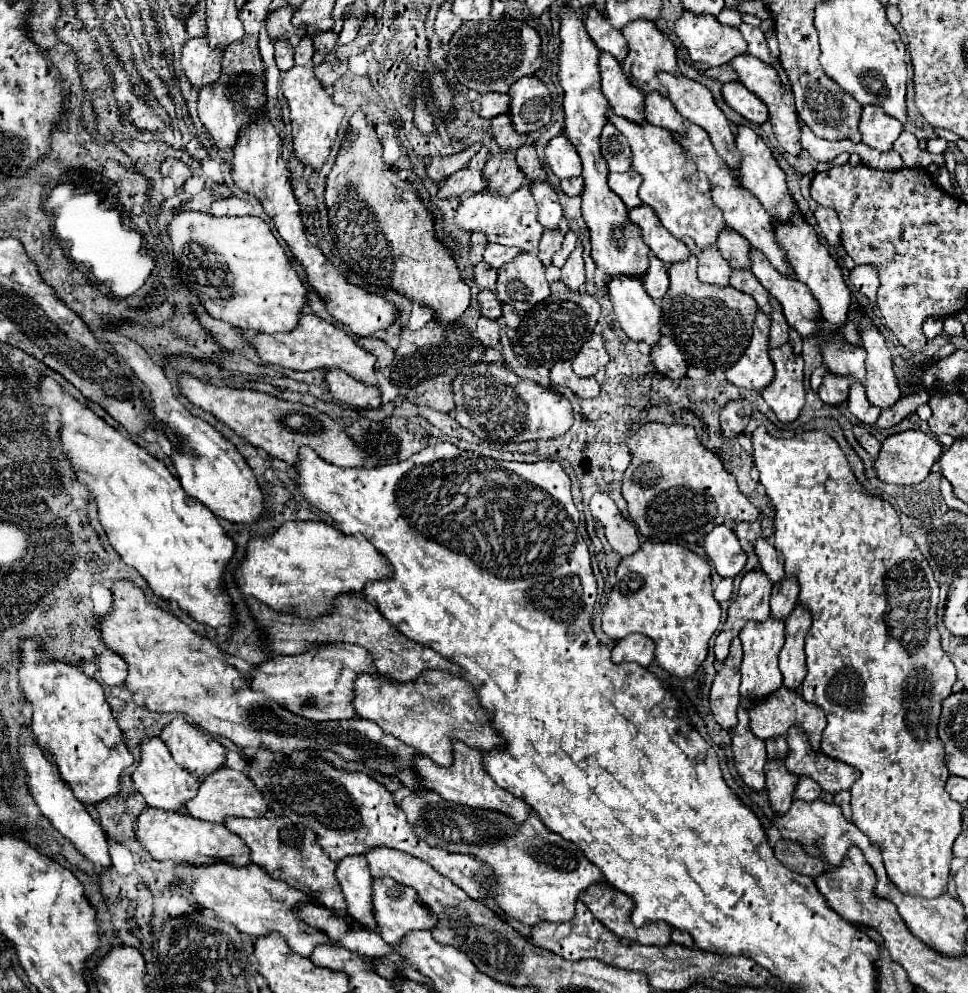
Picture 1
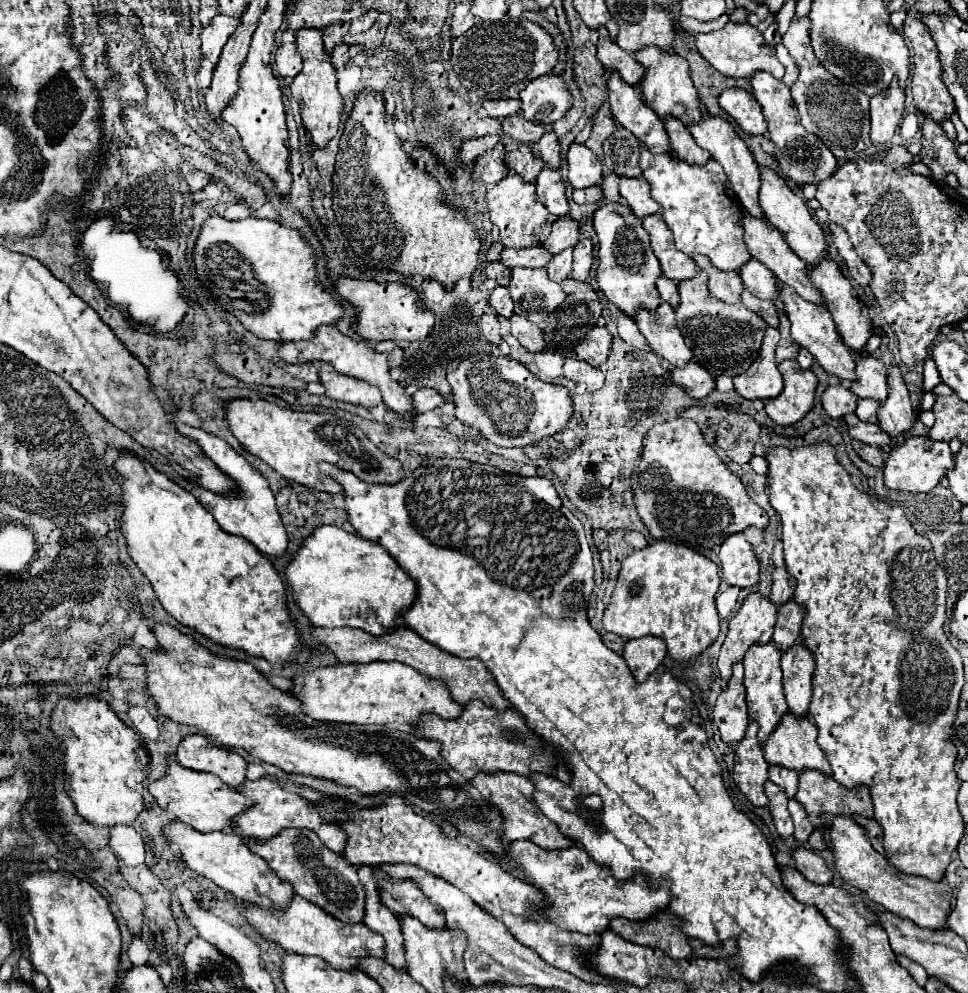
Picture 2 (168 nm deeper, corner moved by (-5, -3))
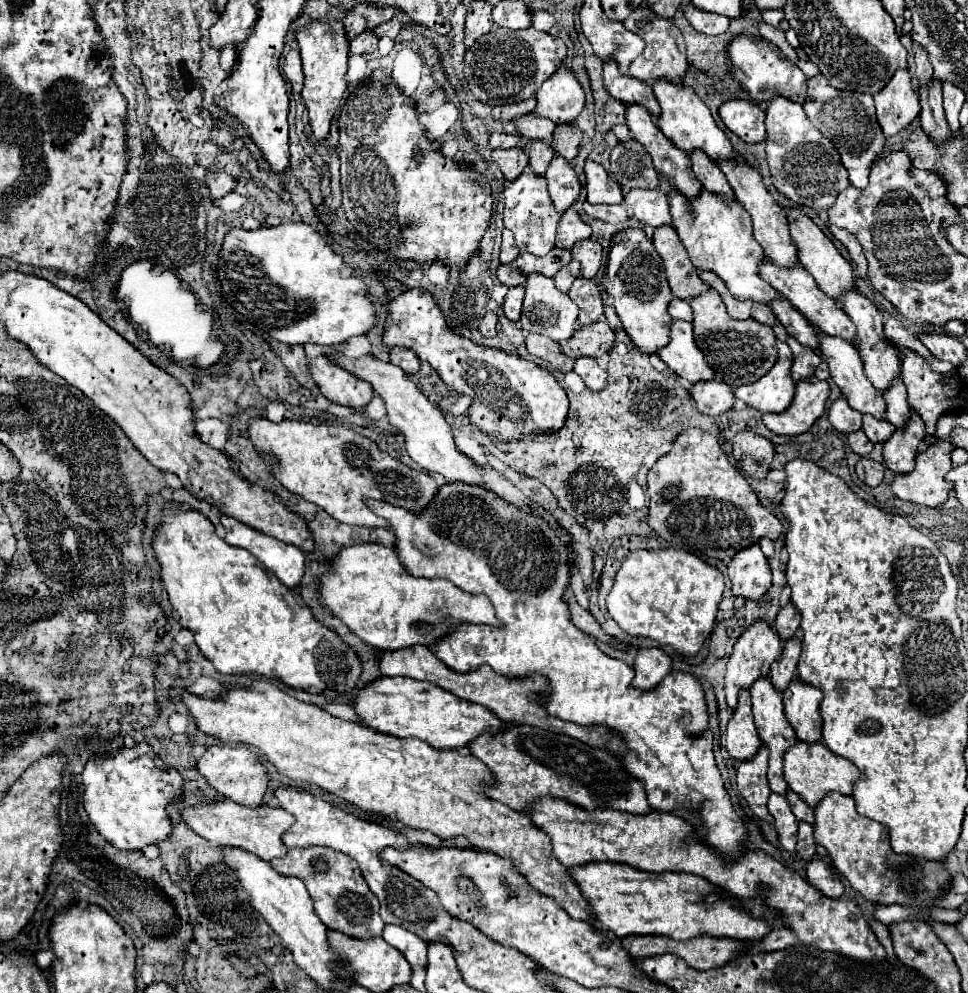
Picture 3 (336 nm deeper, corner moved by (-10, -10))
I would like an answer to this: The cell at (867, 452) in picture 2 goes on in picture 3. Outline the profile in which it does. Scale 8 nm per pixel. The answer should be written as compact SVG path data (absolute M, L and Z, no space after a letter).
M860 458L860 462L856 464L856 476L864 484L876 488L882 482L882 478L884 478L884 466L880 462L870 460L870 458Z

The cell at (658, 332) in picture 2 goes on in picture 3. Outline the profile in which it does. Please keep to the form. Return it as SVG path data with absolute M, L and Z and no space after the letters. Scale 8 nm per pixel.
M684 320L672 322L670 344L666 348L658 350L658 356L680 378L686 378L692 384L714 378L714 370L708 366L708 362L704 360L704 354L696 346L692 324L686 324Z

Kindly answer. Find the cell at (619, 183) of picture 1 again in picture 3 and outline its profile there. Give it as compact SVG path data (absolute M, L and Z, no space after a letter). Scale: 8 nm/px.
M630 190L624 196L624 204L628 206L630 214L652 228L672 224L672 216L668 210L668 198L662 190Z

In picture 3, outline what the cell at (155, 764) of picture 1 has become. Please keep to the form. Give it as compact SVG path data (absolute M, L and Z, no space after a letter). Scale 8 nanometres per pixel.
M218 800L208 806L186 806L182 810L182 818L186 826L190 826L198 836L206 838L214 846L232 846L232 848L242 848L258 858L270 862L274 858L284 858L288 854L288 848L282 842L282 834L294 824L294 816L288 814L282 808L274 806L240 806L234 800Z

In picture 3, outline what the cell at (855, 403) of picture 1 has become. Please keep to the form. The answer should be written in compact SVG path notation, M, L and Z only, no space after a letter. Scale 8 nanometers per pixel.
M864 416L862 430L868 436L868 440L872 444L876 444L876 442L886 442L894 434L896 428L894 428L894 424L886 422L886 420L874 420L872 416Z

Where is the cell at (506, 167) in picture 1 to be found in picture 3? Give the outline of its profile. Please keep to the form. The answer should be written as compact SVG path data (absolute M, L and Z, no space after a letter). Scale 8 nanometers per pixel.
M528 140L524 144L524 152L530 156L530 170L534 170L538 176L544 176L550 160L554 158L554 148L544 140Z

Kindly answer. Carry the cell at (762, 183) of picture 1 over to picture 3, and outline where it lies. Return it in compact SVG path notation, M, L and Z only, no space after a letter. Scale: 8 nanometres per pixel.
M790 208L786 210L786 218L790 222L790 236L794 240L794 244L798 246L800 252L800 262L802 266L814 276L816 284L820 286L820 290L830 296L832 300L838 300L844 292L854 290L854 270L848 264L848 260L844 260L840 256L840 252L836 250L836 246L826 238L826 234L800 210L800 208Z

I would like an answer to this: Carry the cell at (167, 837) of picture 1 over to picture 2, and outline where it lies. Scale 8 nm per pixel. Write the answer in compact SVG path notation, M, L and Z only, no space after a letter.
M171 821L163 827L163 839L169 847L173 847L181 855L183 863L191 871L215 881L221 889L235 895L237 899L253 901L261 907L271 909L271 907L285 907L293 897L293 887L289 883L279 881L279 877L265 865L265 861L257 853L249 851L249 847L235 833L223 833L223 831L199 833L181 821Z

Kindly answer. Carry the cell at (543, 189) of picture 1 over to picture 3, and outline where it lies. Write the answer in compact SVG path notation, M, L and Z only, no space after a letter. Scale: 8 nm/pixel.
M554 156L544 178L548 180L548 192L552 196L554 208L558 212L566 212L566 208L570 208L578 200L582 188L578 174L574 172L574 166L566 158Z

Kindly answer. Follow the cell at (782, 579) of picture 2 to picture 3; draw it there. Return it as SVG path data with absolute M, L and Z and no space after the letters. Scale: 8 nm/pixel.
M788 604L788 608L780 610L778 612L778 618L776 618L776 632L782 640L788 640L788 638L794 638L796 632L798 632L798 626L800 626L800 616L798 616L798 610Z

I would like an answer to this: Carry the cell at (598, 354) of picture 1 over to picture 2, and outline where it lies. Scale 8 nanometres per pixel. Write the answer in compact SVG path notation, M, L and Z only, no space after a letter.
M595 327L591 329L589 337L585 337L585 341L581 341L581 345L577 345L575 349L575 359L587 361L591 367L599 367L601 363L607 361L609 351L611 351L611 335L605 327Z

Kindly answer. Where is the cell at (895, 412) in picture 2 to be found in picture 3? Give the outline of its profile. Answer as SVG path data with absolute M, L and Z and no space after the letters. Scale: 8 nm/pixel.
M914 412L906 428L896 430L890 440L884 444L884 466L894 474L908 474L914 470L914 458L918 446L924 440L926 432L922 430L922 418Z

